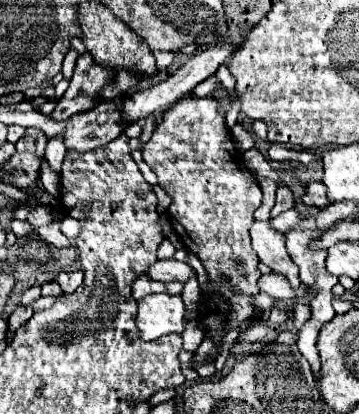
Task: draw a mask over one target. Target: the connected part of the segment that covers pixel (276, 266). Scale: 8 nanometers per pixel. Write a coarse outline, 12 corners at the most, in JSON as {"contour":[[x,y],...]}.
{"contour":[[269,223],[251,225],[253,249],[271,273],[299,287],[285,235]]}

